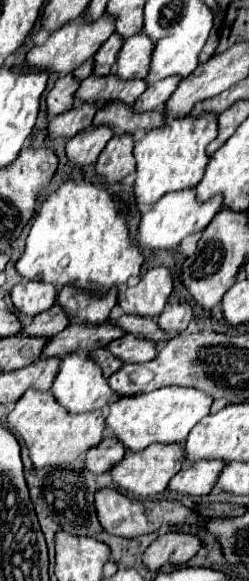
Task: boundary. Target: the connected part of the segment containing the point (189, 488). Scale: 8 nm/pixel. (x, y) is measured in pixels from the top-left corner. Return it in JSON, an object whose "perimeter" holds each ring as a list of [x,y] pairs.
{"perimeter":[[[193,462],[173,476],[169,488],[191,496],[205,496],[217,484],[217,474],[221,474],[223,466],[225,462]]]}

